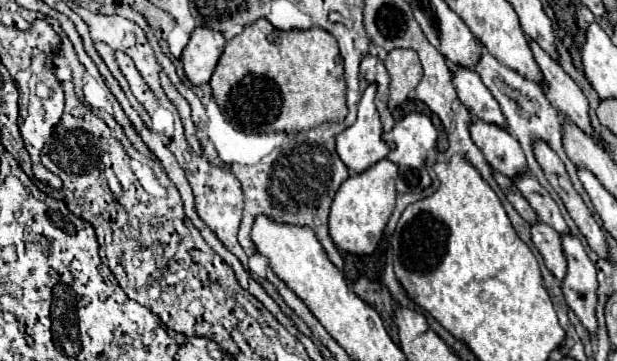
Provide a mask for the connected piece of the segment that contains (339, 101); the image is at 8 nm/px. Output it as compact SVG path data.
M259 19L247 25L241 35L235 35L223 49L223 55L211 77L213 95L223 109L227 121L245 133L269 133L269 131L305 131L327 121L343 121L347 115L345 87L343 87L343 59L335 37L321 29L275 29L267 19Z

